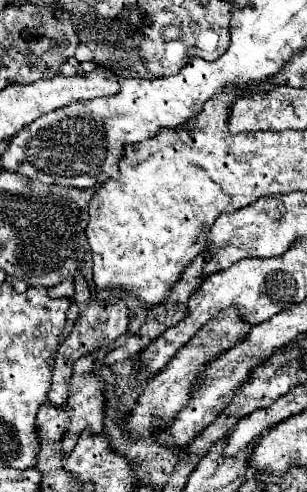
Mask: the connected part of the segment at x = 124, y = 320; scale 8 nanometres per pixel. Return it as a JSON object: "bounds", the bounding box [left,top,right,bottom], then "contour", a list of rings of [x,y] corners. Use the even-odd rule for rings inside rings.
{"bounds":[46,275,130,407],"contour":[[[76,275],[74,287],[76,287],[74,301],[76,301],[80,313],[78,313],[78,319],[76,319],[70,335],[60,343],[60,347],[56,351],[56,363],[54,363],[54,371],[52,371],[52,387],[46,395],[46,403],[50,403],[52,407],[62,407],[64,405],[64,395],[68,395],[68,379],[70,379],[70,373],[72,373],[72,363],[76,363],[76,359],[80,359],[84,355],[96,353],[102,345],[108,345],[110,341],[118,339],[122,333],[128,331],[128,321],[130,321],[124,301],[112,303],[112,301],[92,299],[90,291],[88,291],[88,285],[86,285],[86,279],[82,275]]]}

